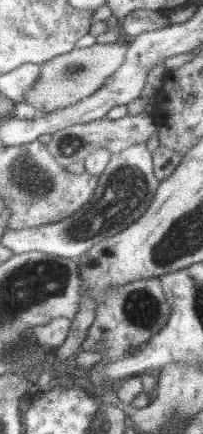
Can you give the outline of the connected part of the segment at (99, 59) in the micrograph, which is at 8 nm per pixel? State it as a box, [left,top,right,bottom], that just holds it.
[25,41,130,114]

